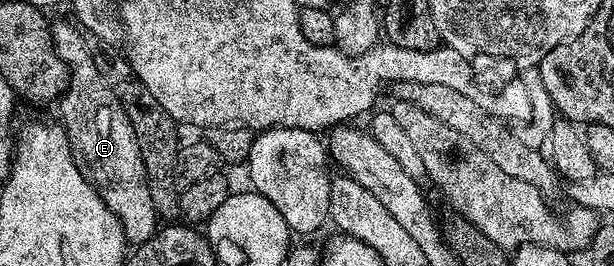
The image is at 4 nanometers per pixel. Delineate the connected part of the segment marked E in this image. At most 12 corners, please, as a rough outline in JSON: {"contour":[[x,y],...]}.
{"contour":[[74,21],[51,22],[73,164],[128,243],[160,229],[137,132]]}

